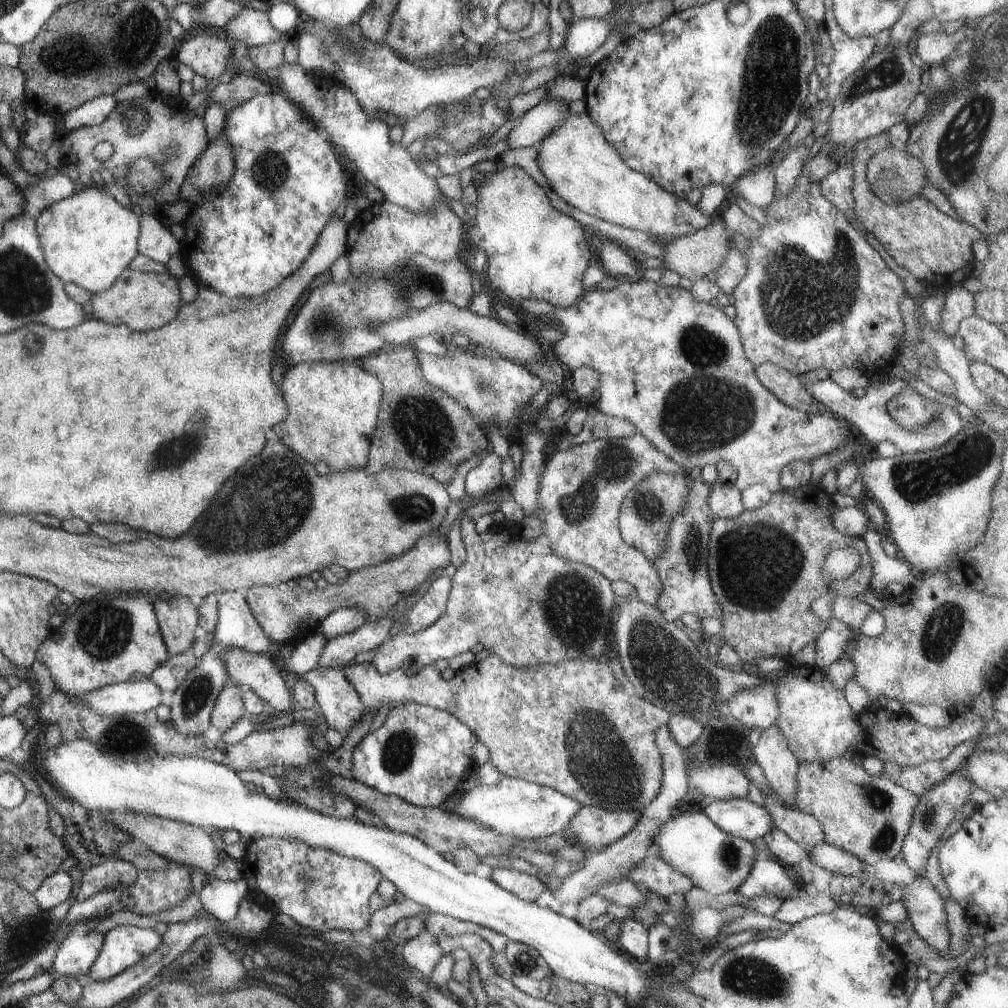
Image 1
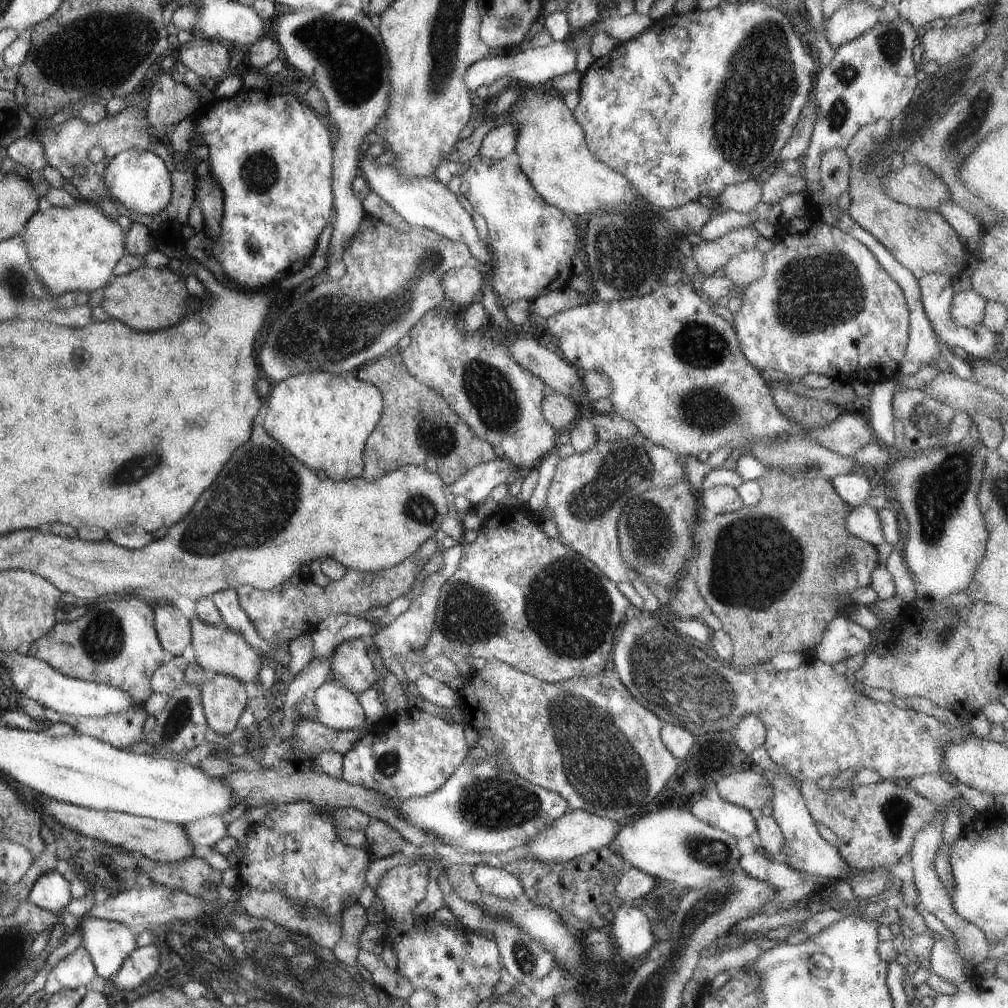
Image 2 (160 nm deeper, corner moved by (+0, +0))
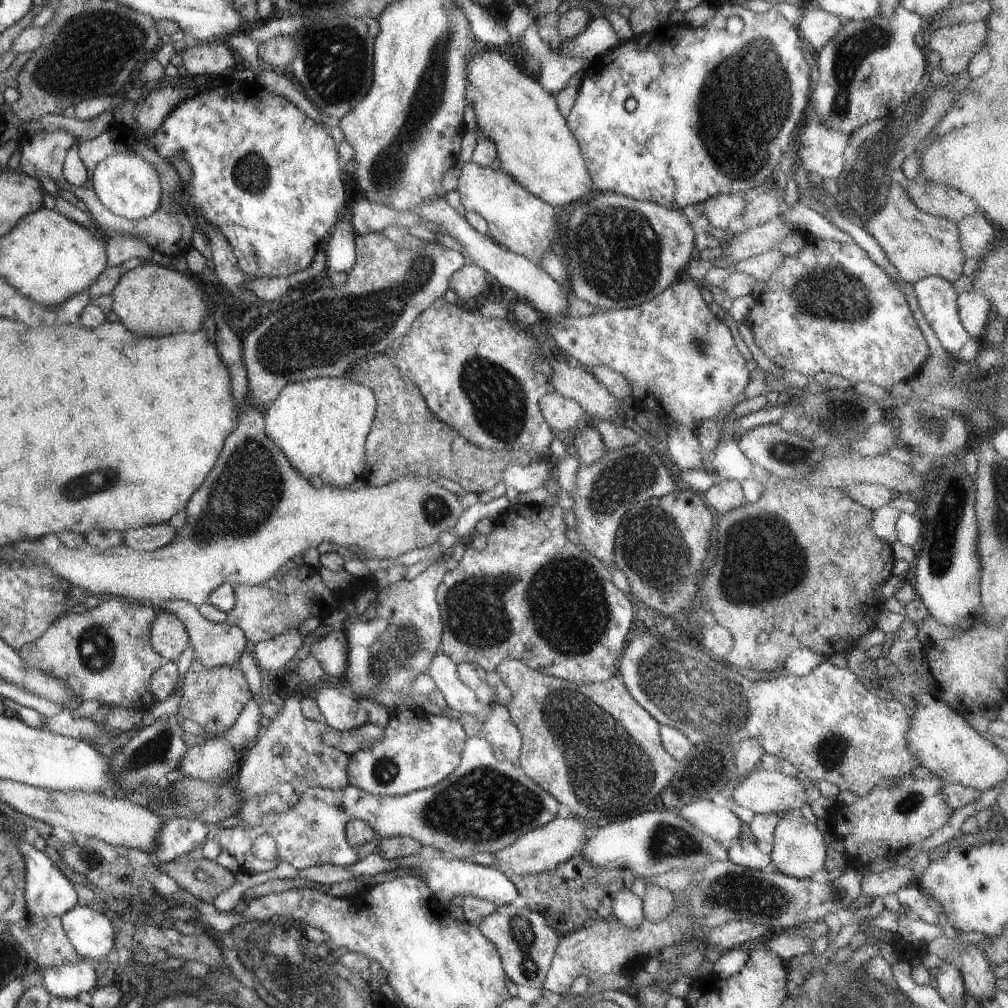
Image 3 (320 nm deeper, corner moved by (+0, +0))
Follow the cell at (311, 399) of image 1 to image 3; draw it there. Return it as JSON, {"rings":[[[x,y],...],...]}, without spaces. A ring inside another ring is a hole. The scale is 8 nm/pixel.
{"rings":[[[317,377],[287,383],[263,409],[264,433],[303,477],[319,476],[332,487],[360,482],[364,472],[364,442],[374,417],[373,391],[341,377]]]}

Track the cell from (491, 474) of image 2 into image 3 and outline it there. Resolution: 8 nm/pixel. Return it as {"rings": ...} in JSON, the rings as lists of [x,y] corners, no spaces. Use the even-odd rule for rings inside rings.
{"rings":[[[533,459],[533,462],[525,466],[506,466],[502,470],[502,482],[506,487],[514,488],[519,494],[541,488],[546,480],[554,479],[551,477],[551,470],[555,475],[555,466],[554,462],[550,463],[552,466],[549,466],[548,462],[540,461],[540,459]]]}

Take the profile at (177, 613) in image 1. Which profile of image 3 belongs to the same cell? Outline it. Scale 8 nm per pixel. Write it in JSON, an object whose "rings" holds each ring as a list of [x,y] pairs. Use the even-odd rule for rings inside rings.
{"rings":[[[158,609],[148,630],[148,642],[161,658],[177,661],[179,654],[188,646],[189,639],[178,618]]]}

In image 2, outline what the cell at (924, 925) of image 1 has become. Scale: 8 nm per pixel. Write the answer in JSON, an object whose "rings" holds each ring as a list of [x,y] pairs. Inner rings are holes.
{"rings":[[[934,936],[934,943],[928,956],[930,972],[945,982],[958,985],[965,980],[963,959],[959,956],[953,943],[946,938]]]}

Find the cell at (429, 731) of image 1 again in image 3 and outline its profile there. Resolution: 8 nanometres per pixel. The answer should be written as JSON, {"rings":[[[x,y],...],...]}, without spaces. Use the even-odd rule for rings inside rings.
{"rings":[[[419,708],[392,711],[380,741],[348,756],[348,784],[386,797],[433,786],[457,768],[465,739],[457,719],[429,714]]]}

